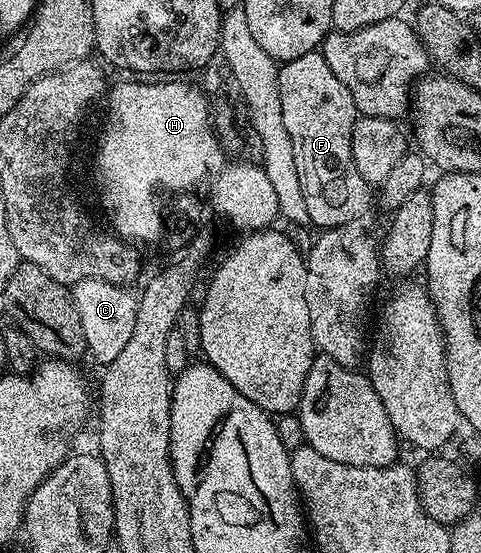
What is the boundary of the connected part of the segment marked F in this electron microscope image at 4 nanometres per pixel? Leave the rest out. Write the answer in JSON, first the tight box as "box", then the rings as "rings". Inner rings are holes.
{"box":[278,51,372,230],"rings":[[[321,51],[300,54],[300,58],[285,61],[278,70],[278,89],[280,90],[280,110],[284,110],[284,126],[292,138],[296,170],[300,174],[300,190],[304,190],[304,203],[308,206],[308,218],[318,230],[338,227],[344,223],[361,221],[370,208],[372,186],[360,178],[356,162],[352,158],[352,126],[360,115],[357,106],[348,94],[348,86],[332,74],[328,62],[324,62]]]}

